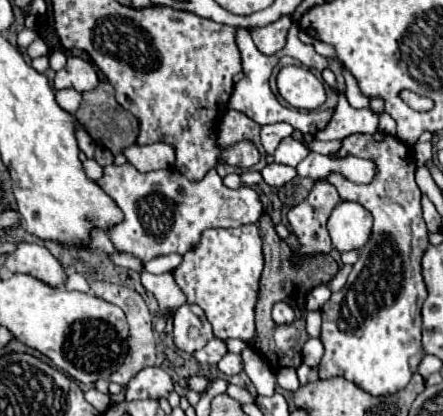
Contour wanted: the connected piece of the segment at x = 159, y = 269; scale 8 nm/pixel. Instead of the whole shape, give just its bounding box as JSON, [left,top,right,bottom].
[144,254,182,274]

